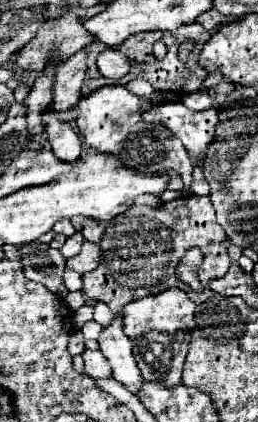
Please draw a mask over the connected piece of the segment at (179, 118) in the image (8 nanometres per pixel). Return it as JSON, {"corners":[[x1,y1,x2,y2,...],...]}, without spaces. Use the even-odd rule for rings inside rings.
{"corners":[[180,101,154,105,140,115,146,122,168,127,184,143,186,151,196,157,198,163,204,161,204,151,208,151,208,145,214,141,216,125,220,121,216,109,190,111]]}

